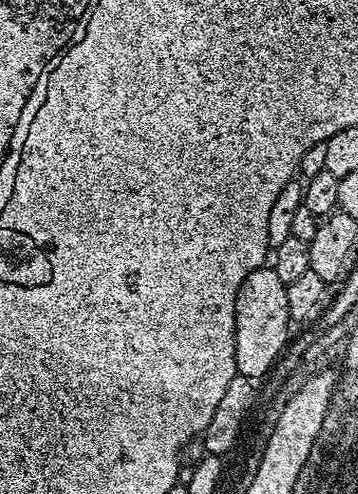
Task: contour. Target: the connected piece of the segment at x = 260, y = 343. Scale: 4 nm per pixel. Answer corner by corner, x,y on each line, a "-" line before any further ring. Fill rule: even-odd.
263,266
252,270
236,294
236,366
238,375
259,378
278,360
286,348
292,325
288,314
286,285
276,278
273,267

